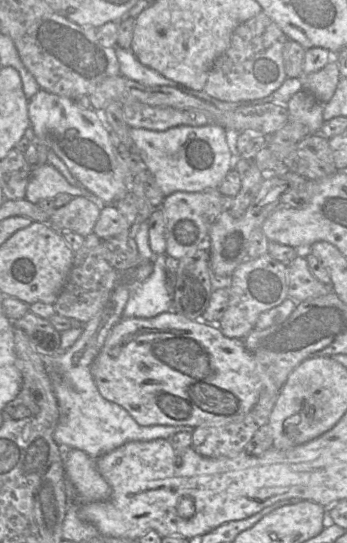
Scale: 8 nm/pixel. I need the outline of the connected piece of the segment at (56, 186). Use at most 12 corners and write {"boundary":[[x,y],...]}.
{"boundary":[[50,163],[35,166],[26,199],[37,204],[67,193],[83,196],[100,210],[106,205],[79,185],[72,186]]}

